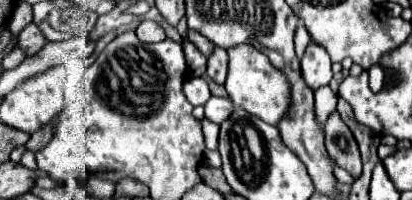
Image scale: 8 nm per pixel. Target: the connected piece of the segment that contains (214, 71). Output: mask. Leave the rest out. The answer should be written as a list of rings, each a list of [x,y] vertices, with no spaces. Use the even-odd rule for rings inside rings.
[[[215,47],[215,53],[209,57],[209,67],[207,67],[207,75],[217,83],[217,85],[225,85],[225,75],[227,75],[227,51]]]

